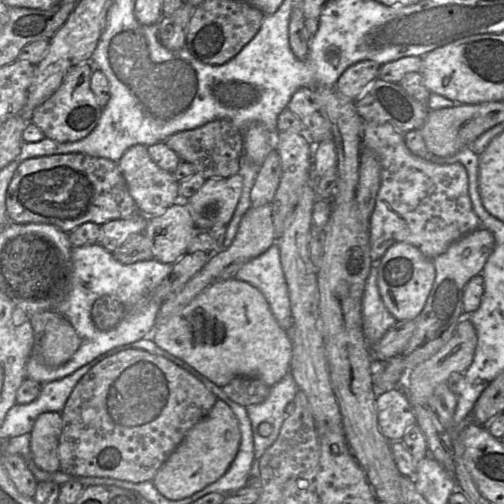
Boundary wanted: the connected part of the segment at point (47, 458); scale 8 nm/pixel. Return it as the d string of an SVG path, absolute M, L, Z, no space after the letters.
M45 412L35 420L30 432L30 451L34 463L43 471L59 470L58 444L62 430L59 412Z

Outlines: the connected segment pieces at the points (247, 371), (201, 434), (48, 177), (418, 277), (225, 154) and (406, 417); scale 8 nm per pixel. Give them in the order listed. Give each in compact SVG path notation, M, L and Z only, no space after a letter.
M235 277L213 281L181 311L157 326L151 337L159 348L183 360L221 388L238 376L256 378L271 387L291 372L292 343L287 331L277 323L263 294Z
M217 399L209 413L187 431L180 444L161 465L152 479L153 485L168 500L190 497L226 472L237 454L239 443L237 419L230 407Z
M84 153L56 154L20 161L7 189L6 210L11 222L51 224L66 233L87 222L101 226L108 221L128 219L140 213L118 163Z
M397 242L387 249L377 266L378 289L388 311L396 320L415 320L424 308L435 281L433 259L411 244Z
M215 119L200 127L170 135L165 141L182 161L196 167L196 173L205 179L226 178L238 173L243 154L243 132L228 119Z
M400 387L379 391L375 404L380 431L390 442L401 441L405 432L416 424L413 407Z

